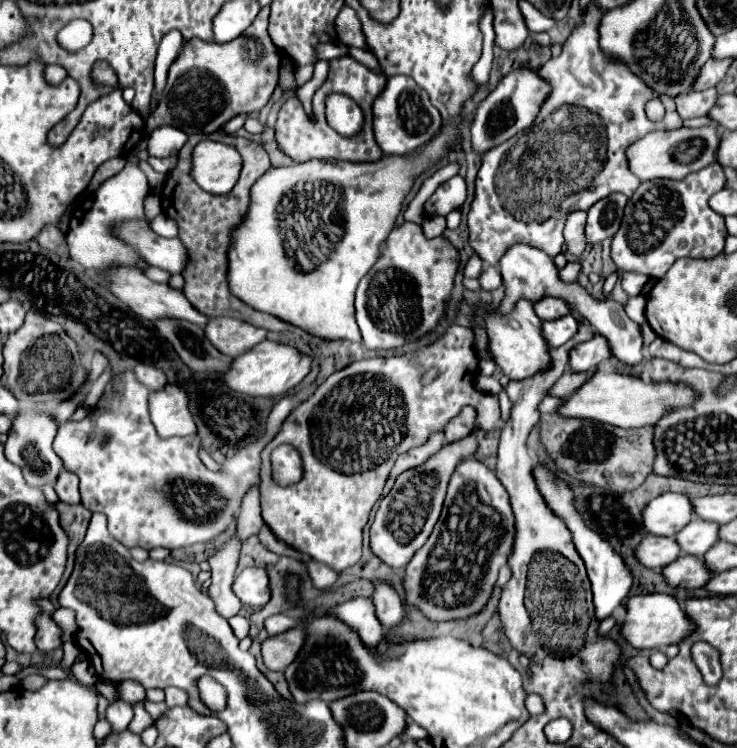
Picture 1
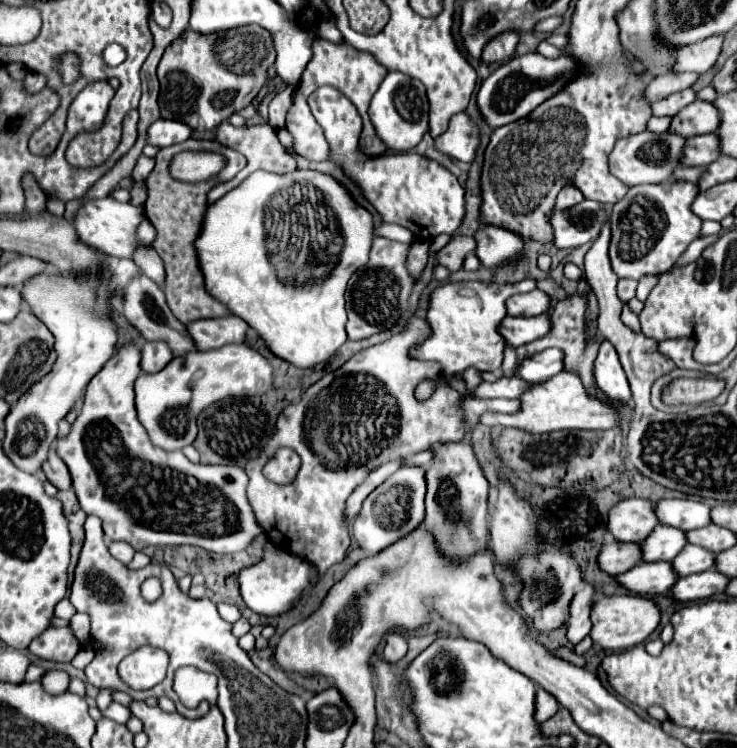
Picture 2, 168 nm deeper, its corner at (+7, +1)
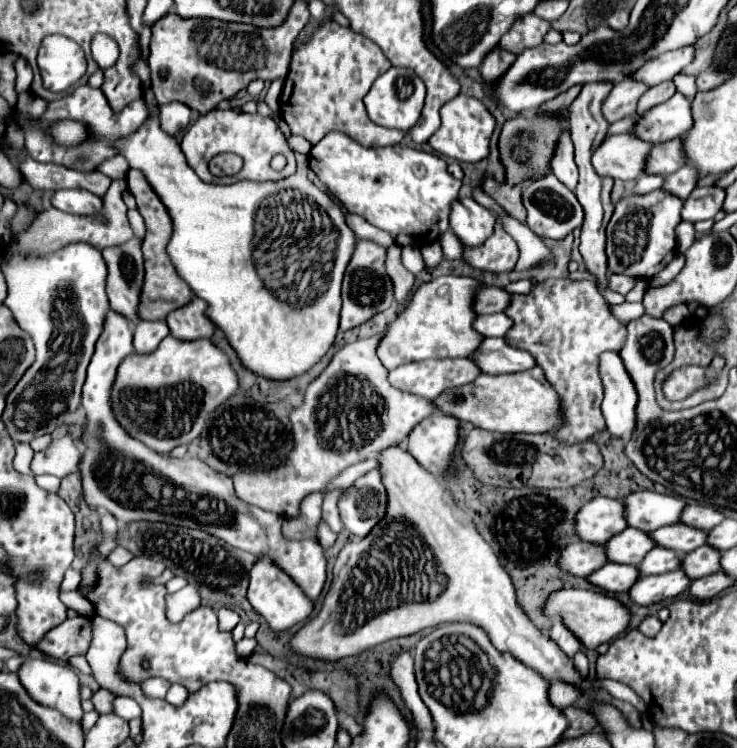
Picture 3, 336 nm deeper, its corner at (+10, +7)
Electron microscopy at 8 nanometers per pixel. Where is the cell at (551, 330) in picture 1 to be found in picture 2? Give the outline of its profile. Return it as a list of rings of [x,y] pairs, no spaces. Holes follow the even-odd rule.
[[[547,314],[531,316],[531,318],[507,316],[501,322],[501,334],[507,340],[507,344],[513,348],[539,340],[539,338],[547,336],[549,332],[551,332],[551,318]]]

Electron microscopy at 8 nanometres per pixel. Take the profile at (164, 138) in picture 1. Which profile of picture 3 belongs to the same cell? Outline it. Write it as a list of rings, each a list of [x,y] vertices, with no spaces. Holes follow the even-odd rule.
[[[166,104],[160,106],[160,124],[168,134],[180,132],[190,122],[190,108],[186,104]]]

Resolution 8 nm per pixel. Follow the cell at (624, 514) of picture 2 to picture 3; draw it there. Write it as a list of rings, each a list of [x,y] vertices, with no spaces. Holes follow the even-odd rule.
[[[594,498],[588,504],[584,504],[578,510],[576,516],[576,536],[584,542],[590,544],[606,544],[606,540],[610,540],[610,536],[622,532],[626,528],[626,520],[624,520],[624,504],[612,498]]]

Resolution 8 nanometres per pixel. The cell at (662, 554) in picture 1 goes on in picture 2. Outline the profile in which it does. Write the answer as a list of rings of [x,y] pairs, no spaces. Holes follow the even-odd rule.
[[[613,542],[605,544],[599,554],[599,566],[607,574],[621,574],[641,562],[641,544],[637,542]]]

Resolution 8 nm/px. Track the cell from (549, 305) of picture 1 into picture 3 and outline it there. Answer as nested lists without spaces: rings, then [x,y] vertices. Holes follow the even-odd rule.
[[[482,284],[478,286],[478,292],[474,294],[474,312],[476,314],[504,312],[508,302],[510,302],[510,294],[506,290]]]

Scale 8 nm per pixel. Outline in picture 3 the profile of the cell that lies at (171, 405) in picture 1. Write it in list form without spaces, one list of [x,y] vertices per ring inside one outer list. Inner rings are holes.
[[[166,336],[154,352],[148,354],[132,352],[122,360],[122,366],[118,366],[118,376],[114,380],[110,402],[114,408],[114,418],[132,438],[140,440],[158,454],[168,454],[176,446],[190,444],[202,432],[206,416],[214,412],[218,404],[226,402],[236,390],[238,390],[236,372],[230,368],[230,362],[222,354],[222,350],[216,348],[210,340],[202,338],[188,342],[178,340],[174,336]]]

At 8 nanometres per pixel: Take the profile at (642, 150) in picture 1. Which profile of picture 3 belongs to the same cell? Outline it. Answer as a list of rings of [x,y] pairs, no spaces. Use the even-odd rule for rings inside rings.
[[[608,136],[592,154],[592,166],[598,176],[610,176],[618,180],[636,180],[644,174],[644,162],[652,144],[628,136]]]

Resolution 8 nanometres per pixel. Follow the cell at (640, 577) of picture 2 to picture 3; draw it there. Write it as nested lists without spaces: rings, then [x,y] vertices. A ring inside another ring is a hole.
[[[608,562],[602,568],[594,570],[590,576],[586,576],[586,580],[590,580],[590,584],[598,586],[604,592],[626,592],[638,580],[638,576],[640,574],[636,566]]]

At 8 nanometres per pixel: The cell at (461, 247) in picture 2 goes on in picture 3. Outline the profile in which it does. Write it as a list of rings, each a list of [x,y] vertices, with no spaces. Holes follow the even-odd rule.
[[[432,242],[432,244],[424,246],[424,248],[422,248],[422,258],[424,258],[424,262],[426,262],[426,268],[438,266],[438,264],[442,262],[442,258],[444,258],[440,244],[438,244],[438,242]]]

